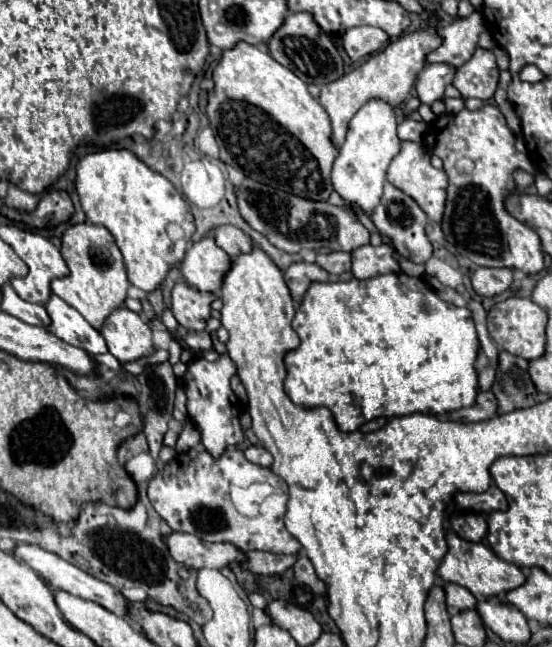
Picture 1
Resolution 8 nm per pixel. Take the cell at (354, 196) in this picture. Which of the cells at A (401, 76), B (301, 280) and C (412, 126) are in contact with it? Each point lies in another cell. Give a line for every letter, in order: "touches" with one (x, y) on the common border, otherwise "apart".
A: touches (359, 109)
B: apart
C: touches (397, 132)

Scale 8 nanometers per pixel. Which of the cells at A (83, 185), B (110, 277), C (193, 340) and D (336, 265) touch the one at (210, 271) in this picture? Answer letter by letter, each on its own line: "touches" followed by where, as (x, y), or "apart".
A: touches (184, 253)
B: apart
C: apart
D: apart

